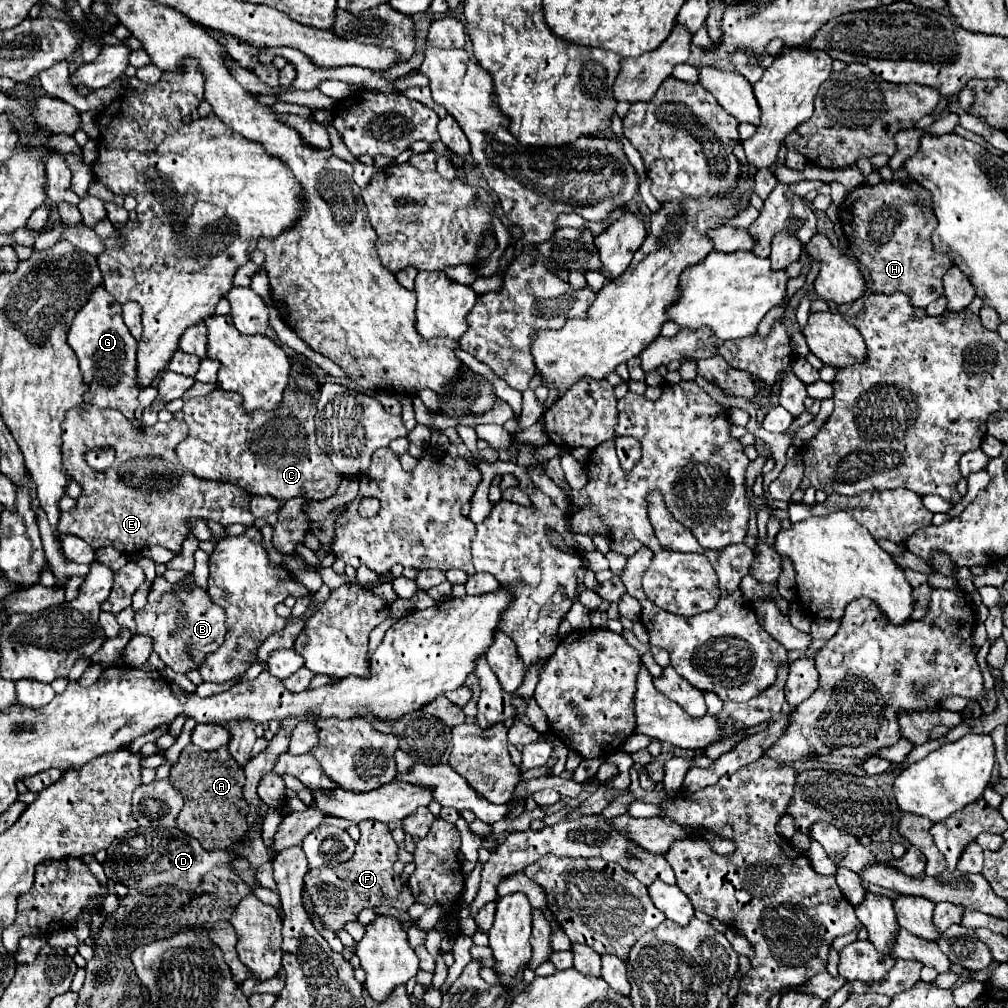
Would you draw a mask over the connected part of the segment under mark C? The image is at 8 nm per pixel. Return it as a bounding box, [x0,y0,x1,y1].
[177,358,343,500]

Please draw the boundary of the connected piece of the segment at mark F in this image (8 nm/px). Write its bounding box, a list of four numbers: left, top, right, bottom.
[305,820,415,930]

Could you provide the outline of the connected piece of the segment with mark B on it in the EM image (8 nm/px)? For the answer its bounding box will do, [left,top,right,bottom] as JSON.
[135,576,225,674]

